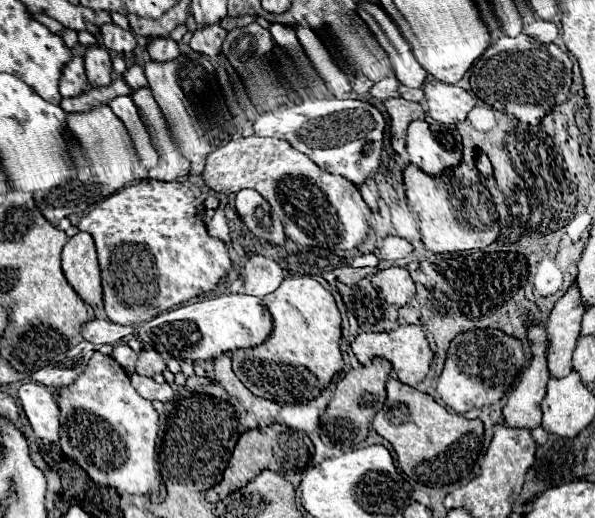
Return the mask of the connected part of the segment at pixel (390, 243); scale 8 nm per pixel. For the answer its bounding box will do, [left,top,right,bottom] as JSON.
[379,236,411,260]

